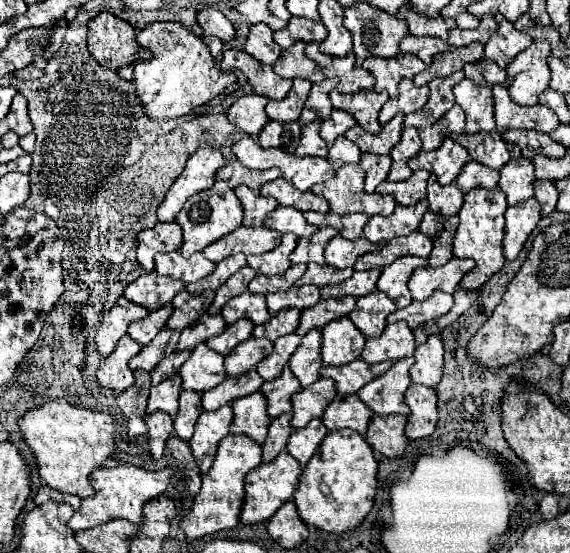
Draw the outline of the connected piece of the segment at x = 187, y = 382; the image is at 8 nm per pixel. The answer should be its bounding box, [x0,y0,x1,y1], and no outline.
[179,343,227,393]

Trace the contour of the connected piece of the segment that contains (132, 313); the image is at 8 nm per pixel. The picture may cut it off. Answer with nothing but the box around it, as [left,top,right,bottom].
[97,297,149,357]

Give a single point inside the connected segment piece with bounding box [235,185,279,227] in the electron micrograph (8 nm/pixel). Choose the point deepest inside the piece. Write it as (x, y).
(257, 207)

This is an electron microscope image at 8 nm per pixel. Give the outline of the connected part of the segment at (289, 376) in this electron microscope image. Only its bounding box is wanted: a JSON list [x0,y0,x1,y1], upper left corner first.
[261,365,301,417]

